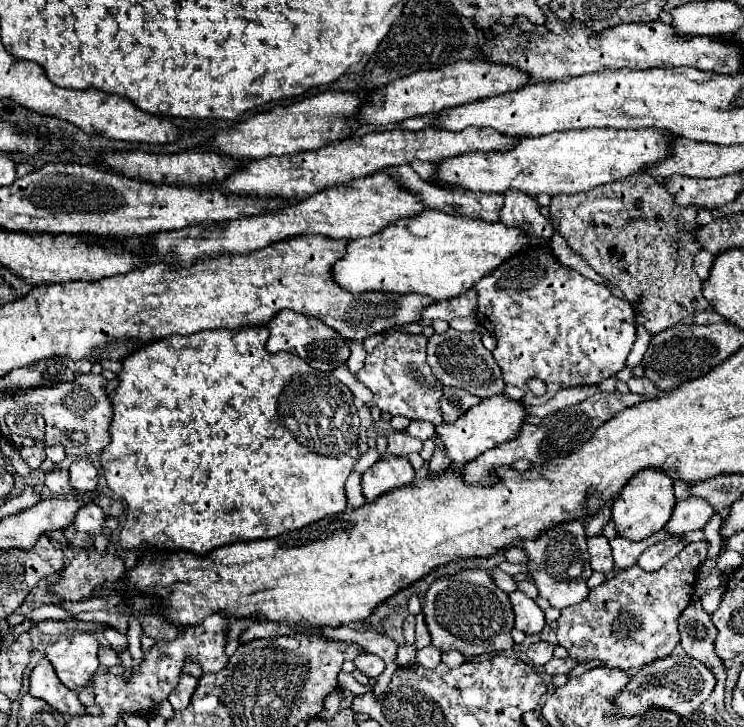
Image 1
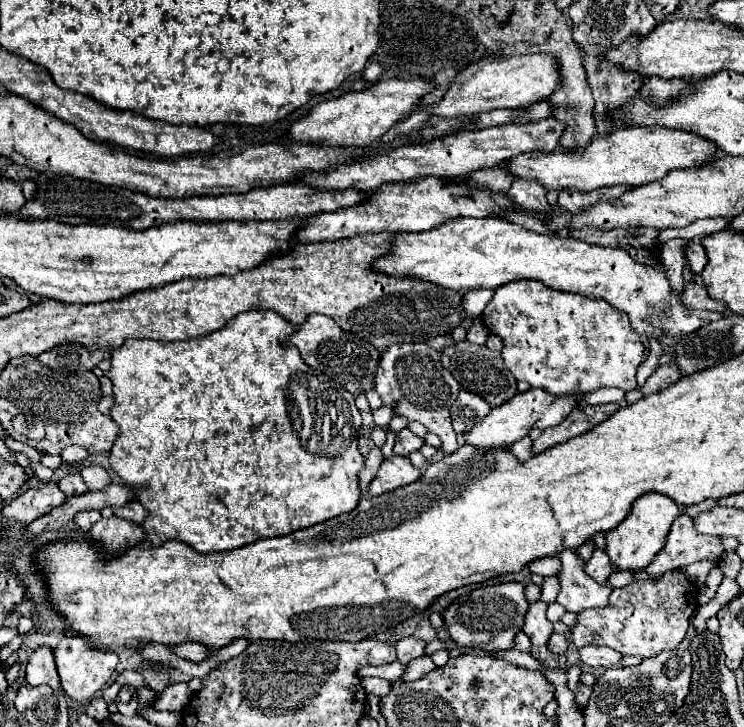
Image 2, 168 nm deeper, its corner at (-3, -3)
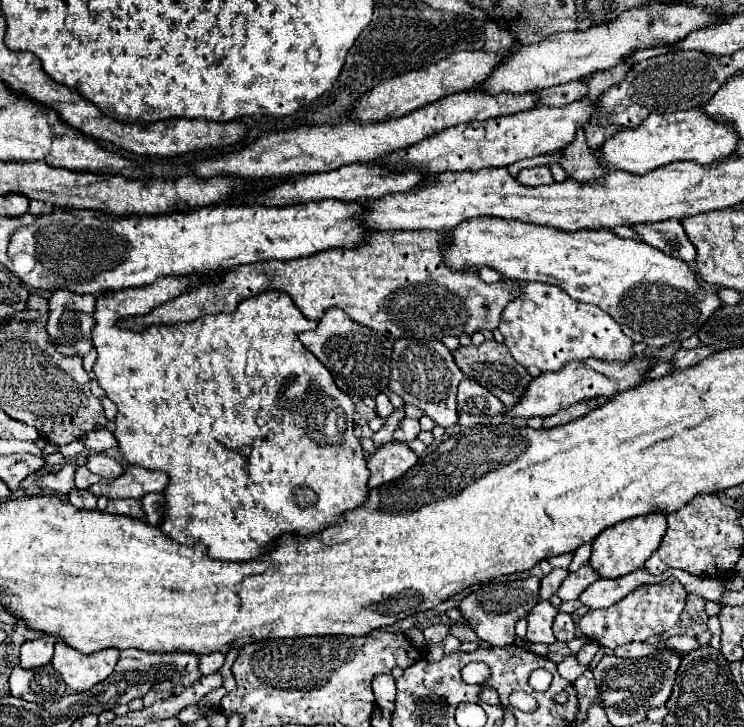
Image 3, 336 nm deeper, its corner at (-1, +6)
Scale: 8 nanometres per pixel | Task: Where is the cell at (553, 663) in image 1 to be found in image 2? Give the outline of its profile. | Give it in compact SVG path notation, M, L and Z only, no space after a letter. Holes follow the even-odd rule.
M585 646L579 650L579 664L589 668L611 668L621 660L621 654L607 646Z

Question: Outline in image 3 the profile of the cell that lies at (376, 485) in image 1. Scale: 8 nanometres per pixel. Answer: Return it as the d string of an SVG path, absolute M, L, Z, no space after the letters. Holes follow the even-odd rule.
M391 441L375 449L367 459L367 469L371 473L369 487L381 487L393 479L399 479L417 463L417 453L413 453L407 443Z

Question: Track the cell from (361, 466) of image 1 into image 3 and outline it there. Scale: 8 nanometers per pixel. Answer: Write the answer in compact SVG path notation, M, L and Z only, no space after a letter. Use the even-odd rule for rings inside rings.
M381 393L381 395L377 395L375 397L375 401L377 401L377 413L385 419L387 415L391 415L391 411L395 409L393 405L391 405L391 401L389 401L389 397L385 395L385 393Z

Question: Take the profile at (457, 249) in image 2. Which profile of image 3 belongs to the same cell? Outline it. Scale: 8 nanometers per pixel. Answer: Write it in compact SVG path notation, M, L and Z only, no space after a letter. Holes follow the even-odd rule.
M473 219L449 233L449 247L443 249L443 257L451 269L481 269L489 265L507 279L559 285L573 299L593 303L609 313L627 337L649 347L689 339L721 307L721 299L697 283L687 263L639 239L617 237L609 229L563 233L521 221Z

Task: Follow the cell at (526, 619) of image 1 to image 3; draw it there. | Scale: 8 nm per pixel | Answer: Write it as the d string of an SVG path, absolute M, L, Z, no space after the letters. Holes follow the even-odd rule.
M541 601L535 605L535 609L527 615L529 621L529 629L527 629L527 639L531 643L555 643L555 635L553 635L553 619L557 615L557 609L549 603L549 601Z

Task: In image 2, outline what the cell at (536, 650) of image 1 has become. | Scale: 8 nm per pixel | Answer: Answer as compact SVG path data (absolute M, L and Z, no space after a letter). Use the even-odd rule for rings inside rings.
M551 634L551 638L549 638L549 642L547 642L547 650L551 652L551 654L555 654L555 656L559 656L559 654L565 654L565 650L567 650L567 638L563 636L563 634Z

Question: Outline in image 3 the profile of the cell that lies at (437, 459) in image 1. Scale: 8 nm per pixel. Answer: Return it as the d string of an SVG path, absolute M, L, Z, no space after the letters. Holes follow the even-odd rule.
M399 339L393 347L391 359L391 383L389 389L405 399L407 405L415 405L425 411L439 427L453 427L457 423L457 385L463 373L453 361L453 353L441 341L427 339Z

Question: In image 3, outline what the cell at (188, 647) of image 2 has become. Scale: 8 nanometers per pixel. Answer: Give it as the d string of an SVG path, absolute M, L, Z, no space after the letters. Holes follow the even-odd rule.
M211 653L211 655L203 655L199 659L199 669L207 673L217 673L221 667L223 667L223 661L225 661L225 655L223 653Z

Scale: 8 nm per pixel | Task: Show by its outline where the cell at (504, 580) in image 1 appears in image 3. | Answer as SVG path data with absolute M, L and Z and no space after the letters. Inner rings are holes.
M553 569L549 575L545 575L543 581L541 581L541 591L539 591L539 593L541 593L541 599L549 601L551 595L557 593L559 585L563 583L563 579L565 579L567 575L569 575L567 569Z

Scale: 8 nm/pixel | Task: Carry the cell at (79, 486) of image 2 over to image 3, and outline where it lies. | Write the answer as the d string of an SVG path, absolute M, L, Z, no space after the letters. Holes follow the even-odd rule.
M79 467L79 471L75 473L75 485L77 485L79 489L87 489L87 487L91 487L91 485L97 483L97 481L101 481L101 477L93 475L87 467Z

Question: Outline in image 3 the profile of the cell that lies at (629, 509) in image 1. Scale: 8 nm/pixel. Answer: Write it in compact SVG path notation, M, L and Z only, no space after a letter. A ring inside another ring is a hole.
M645 515L643 519L629 519L617 523L615 527L607 527L607 531L601 531L601 535L591 543L589 565L595 567L595 571L603 579L617 579L641 569L649 555L653 555L653 551L659 547L665 535L665 523L665 515Z

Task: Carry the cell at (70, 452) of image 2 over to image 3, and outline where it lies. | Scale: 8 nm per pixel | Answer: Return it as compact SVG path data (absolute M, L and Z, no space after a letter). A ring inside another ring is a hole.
M107 427L95 429L95 431L87 433L87 435L83 437L83 443L85 443L87 449L97 451L97 453L101 453L101 451L105 451L105 449L111 449L111 447L117 447L117 439L115 439L113 431L107 429Z

